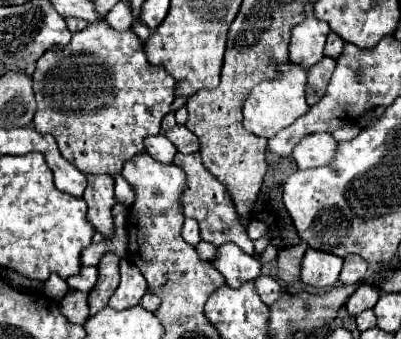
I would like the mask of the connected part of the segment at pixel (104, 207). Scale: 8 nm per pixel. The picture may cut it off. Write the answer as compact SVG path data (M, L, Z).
M89 175L89 185L85 189L83 199L87 201L89 213L87 219L103 237L113 237L115 225L111 217L111 209L115 205L113 195L113 177L109 175Z

